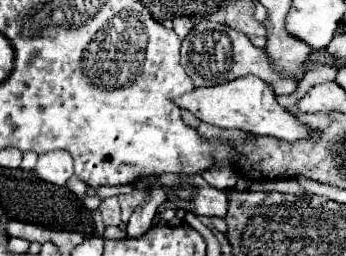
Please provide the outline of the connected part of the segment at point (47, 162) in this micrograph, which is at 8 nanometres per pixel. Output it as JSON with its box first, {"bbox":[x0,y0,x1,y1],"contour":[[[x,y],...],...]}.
{"bbox":[34,151,72,185],"contour":[[[48,151],[38,157],[38,163],[34,167],[36,175],[40,179],[46,179],[54,185],[64,185],[72,175],[72,155],[66,151]]]}

